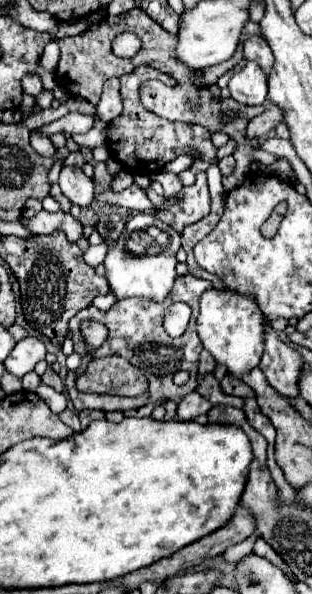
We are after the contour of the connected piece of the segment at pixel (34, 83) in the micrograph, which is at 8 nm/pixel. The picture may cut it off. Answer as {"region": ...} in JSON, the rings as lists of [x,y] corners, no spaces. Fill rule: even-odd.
{"region":[[[34,74],[24,76],[24,80],[22,80],[22,88],[24,88],[24,92],[26,92],[26,94],[30,94],[30,96],[36,96],[36,94],[40,94],[40,92],[44,90],[44,88],[42,88],[40,78],[38,78],[38,76],[34,76]]]}

